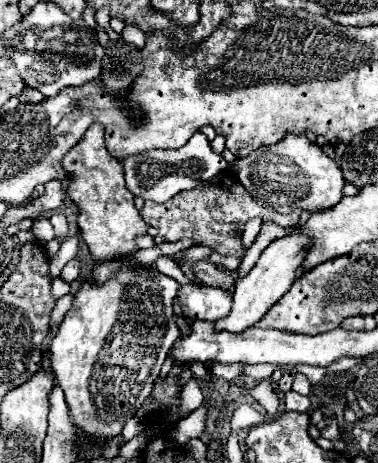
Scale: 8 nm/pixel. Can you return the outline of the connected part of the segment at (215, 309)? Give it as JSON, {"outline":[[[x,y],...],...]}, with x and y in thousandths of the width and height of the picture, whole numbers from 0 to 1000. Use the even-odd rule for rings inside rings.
{"outline":[[[487,613],[466,639],[466,652],[481,665],[481,678],[503,691],[582,691],[603,683],[614,661],[614,639],[603,626],[561,618],[513,618]]]}

